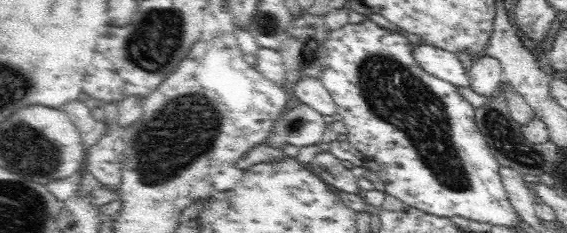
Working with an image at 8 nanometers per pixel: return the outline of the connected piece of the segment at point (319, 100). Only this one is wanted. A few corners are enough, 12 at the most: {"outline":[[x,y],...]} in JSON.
{"outline":[[319,78],[295,83],[293,98],[320,114],[337,113]]}

